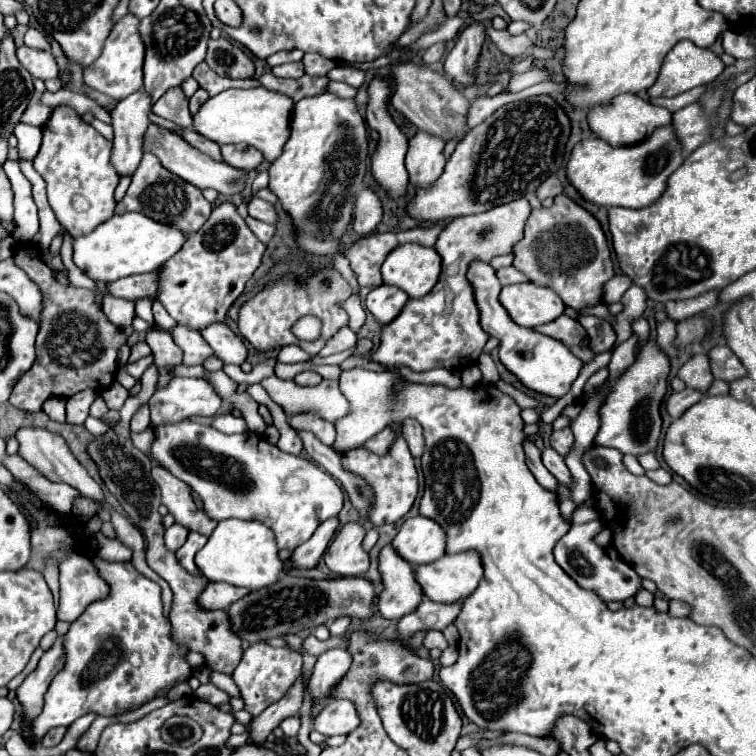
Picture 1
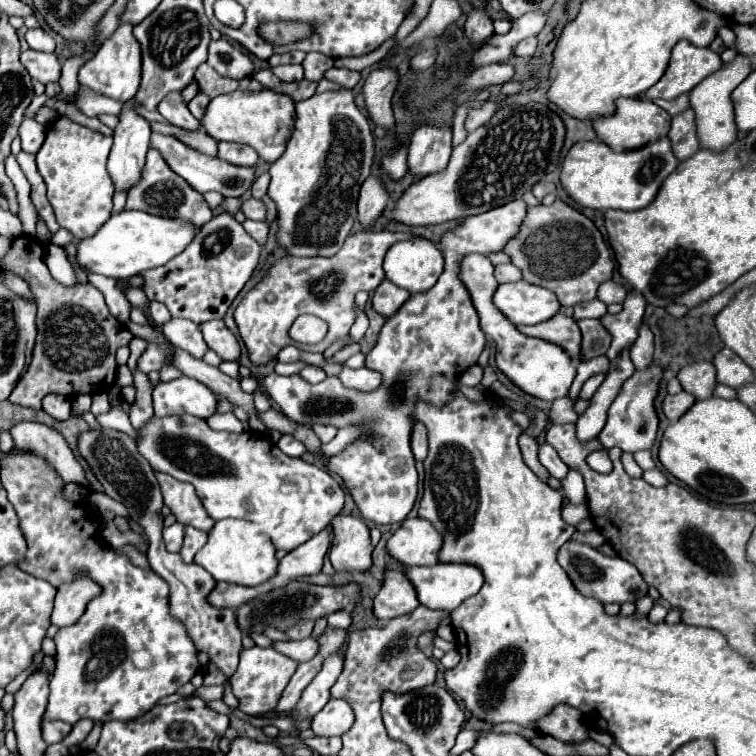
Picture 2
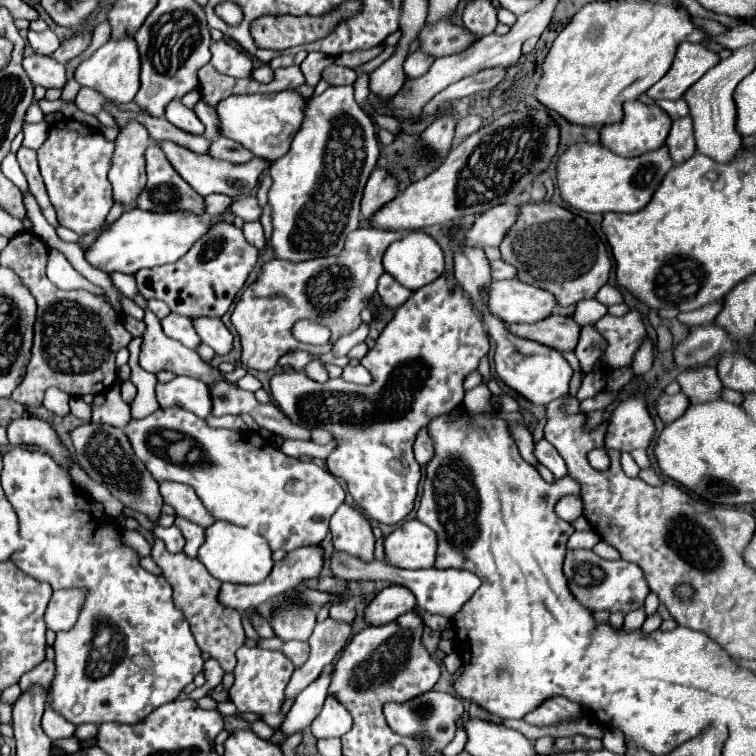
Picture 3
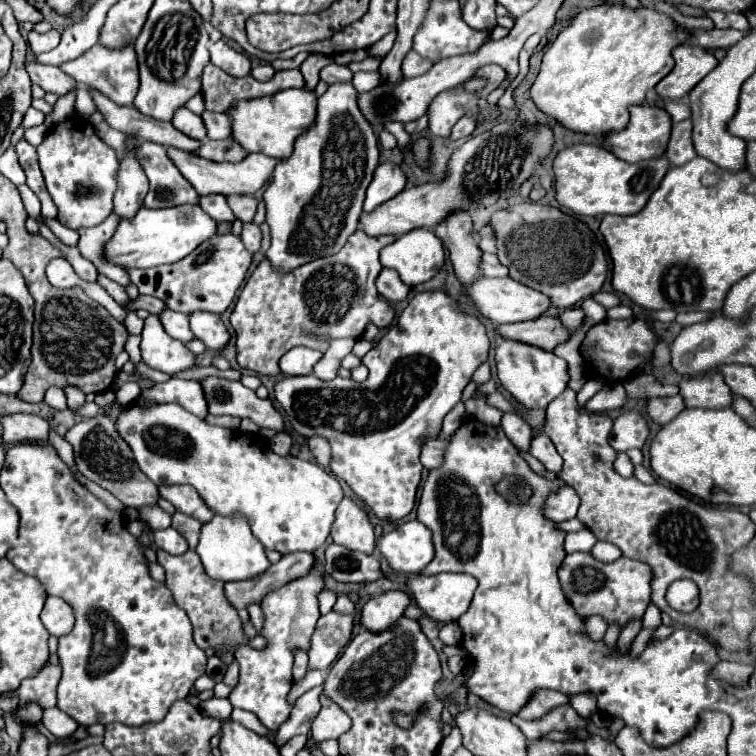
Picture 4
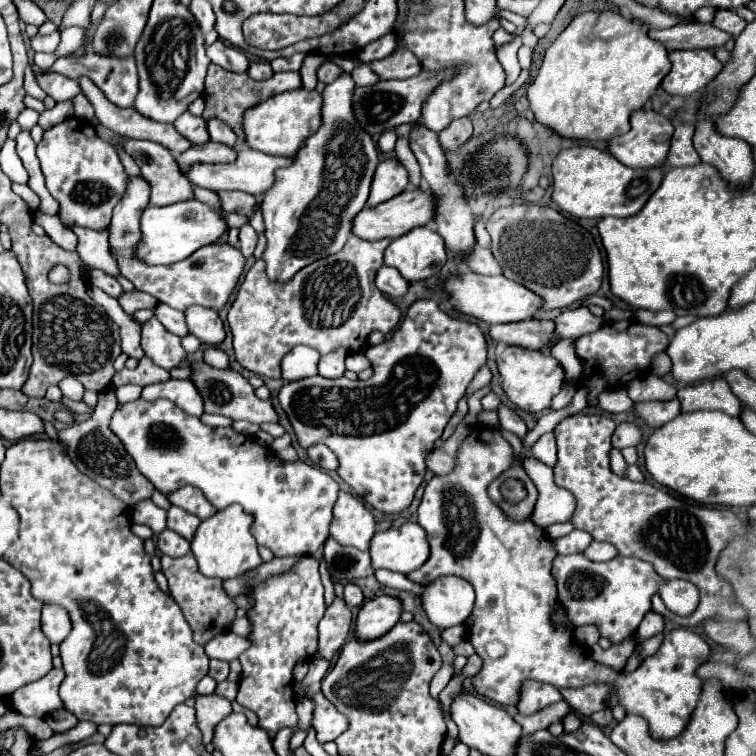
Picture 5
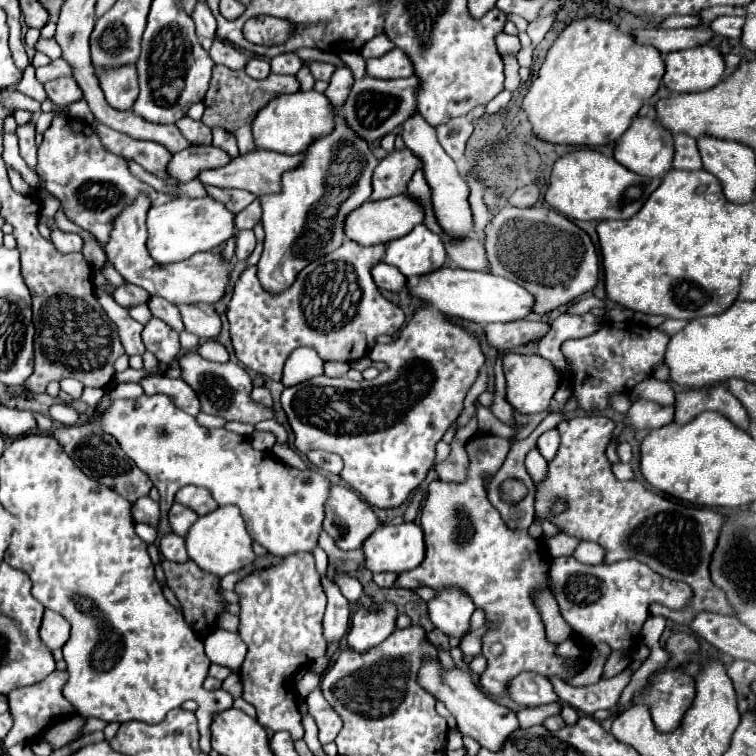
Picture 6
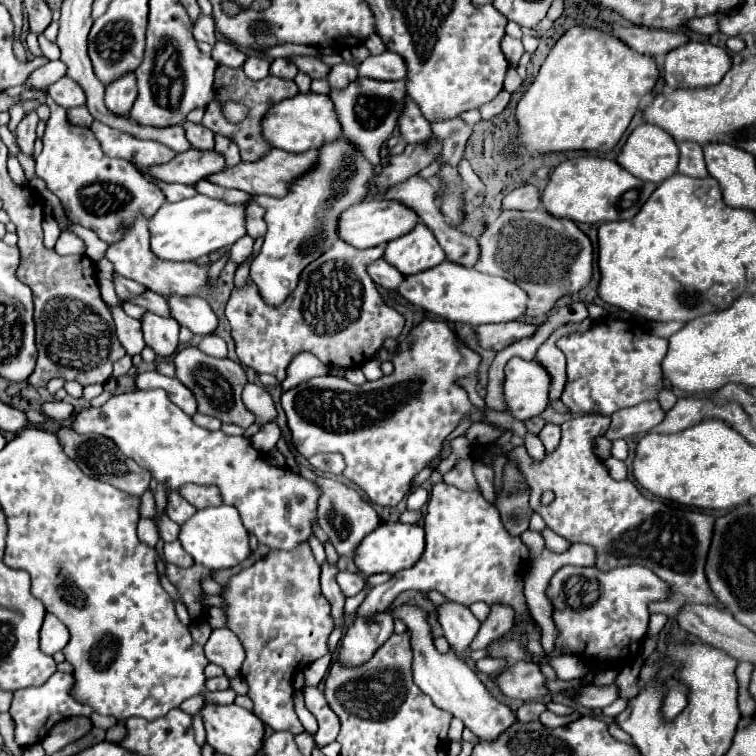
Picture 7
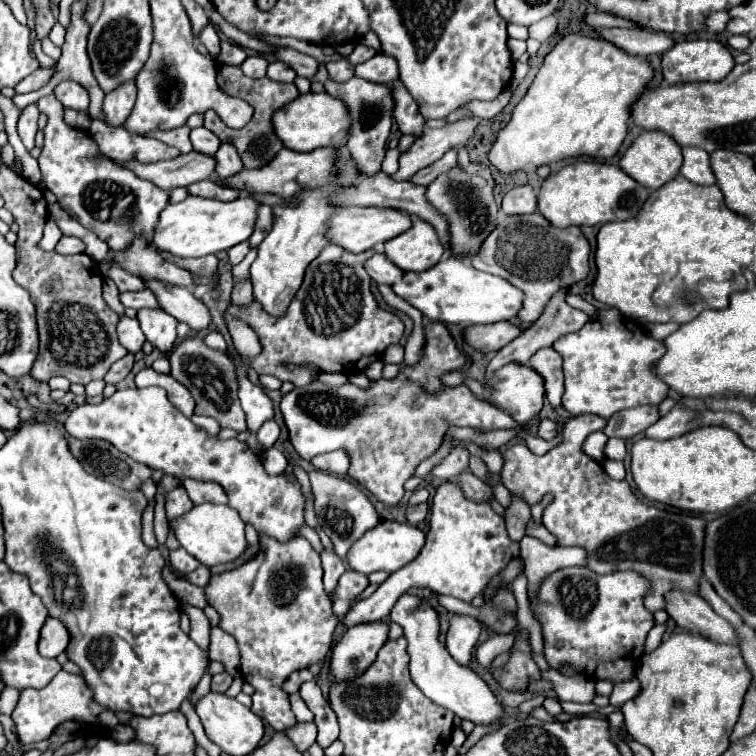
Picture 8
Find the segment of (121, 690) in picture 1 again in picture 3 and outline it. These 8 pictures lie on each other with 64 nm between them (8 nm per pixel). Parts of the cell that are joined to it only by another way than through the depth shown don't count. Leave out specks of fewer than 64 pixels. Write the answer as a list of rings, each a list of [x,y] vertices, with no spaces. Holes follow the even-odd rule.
[[[20,446],[10,448],[4,454],[2,488],[18,514],[20,538],[24,544],[24,550],[16,552],[12,562],[28,576],[48,582],[54,590],[64,588],[64,582],[88,588],[78,622],[70,630],[56,634],[56,676],[50,690],[50,708],[76,726],[84,722],[136,724],[160,704],[176,700],[182,688],[202,672],[204,660],[194,636],[190,634],[188,622],[172,604],[172,586],[166,578],[146,572],[138,564],[138,554],[118,542],[120,530],[114,520],[104,514],[102,504],[92,496],[78,492],[68,472],[48,454]]]

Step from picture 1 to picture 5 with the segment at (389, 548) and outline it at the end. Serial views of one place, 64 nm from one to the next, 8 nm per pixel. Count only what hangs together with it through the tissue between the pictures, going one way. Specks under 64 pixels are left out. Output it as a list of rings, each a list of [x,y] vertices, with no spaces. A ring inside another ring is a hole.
[[[376,596],[362,604],[356,618],[356,636],[362,640],[374,640],[384,636],[402,614],[402,600],[396,596]]]

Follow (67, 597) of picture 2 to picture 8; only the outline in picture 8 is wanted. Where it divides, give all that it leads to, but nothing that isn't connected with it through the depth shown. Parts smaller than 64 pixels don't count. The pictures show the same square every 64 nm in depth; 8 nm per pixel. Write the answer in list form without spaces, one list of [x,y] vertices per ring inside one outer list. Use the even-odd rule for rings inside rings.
[[[48,618],[40,630],[38,650],[46,658],[56,658],[60,652],[66,650],[68,640],[70,640],[70,634],[66,626],[56,618]]]

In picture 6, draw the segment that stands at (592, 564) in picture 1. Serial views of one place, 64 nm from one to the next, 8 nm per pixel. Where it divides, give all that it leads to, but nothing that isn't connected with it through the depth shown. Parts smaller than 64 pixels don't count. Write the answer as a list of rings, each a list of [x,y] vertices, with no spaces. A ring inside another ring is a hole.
[[[574,556],[552,558],[550,590],[560,604],[564,620],[572,630],[590,644],[606,642],[612,650],[632,650],[638,632],[648,618],[648,606],[660,602],[668,608],[682,610],[692,600],[692,588],[684,582],[668,580],[638,560],[622,560],[614,564],[582,564]]]

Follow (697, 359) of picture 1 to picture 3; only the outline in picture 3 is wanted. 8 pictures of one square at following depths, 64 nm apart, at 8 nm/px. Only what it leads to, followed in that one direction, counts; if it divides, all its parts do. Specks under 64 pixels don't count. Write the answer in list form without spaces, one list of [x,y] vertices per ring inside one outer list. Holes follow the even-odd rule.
[[[698,366],[684,370],[682,374],[678,374],[676,380],[692,404],[702,404],[720,398],[722,382],[714,366]]]

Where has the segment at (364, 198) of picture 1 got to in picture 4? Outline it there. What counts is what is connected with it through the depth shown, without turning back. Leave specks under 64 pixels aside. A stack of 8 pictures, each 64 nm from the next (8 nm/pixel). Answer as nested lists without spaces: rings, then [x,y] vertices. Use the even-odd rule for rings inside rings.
[[[380,164],[374,172],[374,178],[366,190],[366,200],[364,200],[364,212],[372,212],[378,208],[382,202],[394,198],[396,194],[402,192],[406,184],[406,176],[402,170],[394,164]]]

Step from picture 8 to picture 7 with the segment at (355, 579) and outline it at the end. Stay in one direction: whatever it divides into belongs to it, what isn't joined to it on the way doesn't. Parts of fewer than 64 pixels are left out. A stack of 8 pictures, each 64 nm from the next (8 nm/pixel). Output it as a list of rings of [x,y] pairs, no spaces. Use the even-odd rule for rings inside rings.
[[[340,572],[336,576],[336,582],[338,582],[338,586],[340,586],[340,590],[344,592],[346,598],[356,596],[364,588],[364,580],[358,574],[352,574],[352,572]]]

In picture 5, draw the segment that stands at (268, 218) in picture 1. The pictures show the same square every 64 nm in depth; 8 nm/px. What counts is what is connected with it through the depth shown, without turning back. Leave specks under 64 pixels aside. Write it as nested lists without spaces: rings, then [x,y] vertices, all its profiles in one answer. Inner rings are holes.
[[[218,192],[220,200],[222,200],[222,208],[226,208],[228,212],[236,212],[242,216],[252,216],[252,210],[256,206],[256,198],[252,194],[244,194],[244,192]]]

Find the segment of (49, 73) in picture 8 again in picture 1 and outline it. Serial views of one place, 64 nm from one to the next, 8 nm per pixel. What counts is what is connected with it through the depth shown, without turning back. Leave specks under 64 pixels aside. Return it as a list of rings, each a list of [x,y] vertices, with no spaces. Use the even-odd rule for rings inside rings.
[[[126,14],[114,24],[110,36],[106,38],[102,56],[96,60],[96,64],[90,64],[88,68],[84,68],[84,80],[88,86],[92,86],[98,92],[104,92],[116,100],[122,100],[142,88],[144,42],[142,42],[138,26],[140,26],[140,18],[136,18],[134,14]]]

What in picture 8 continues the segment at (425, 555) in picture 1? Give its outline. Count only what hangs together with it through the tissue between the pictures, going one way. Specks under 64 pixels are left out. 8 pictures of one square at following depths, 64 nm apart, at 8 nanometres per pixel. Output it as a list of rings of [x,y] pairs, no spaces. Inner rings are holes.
[[[380,522],[376,528],[368,530],[356,544],[352,544],[348,552],[348,562],[352,570],[362,572],[362,574],[372,574],[378,570],[384,570],[388,574],[404,568],[404,564],[410,564],[420,550],[424,548],[424,532],[416,526],[410,524],[400,524],[400,522]]]

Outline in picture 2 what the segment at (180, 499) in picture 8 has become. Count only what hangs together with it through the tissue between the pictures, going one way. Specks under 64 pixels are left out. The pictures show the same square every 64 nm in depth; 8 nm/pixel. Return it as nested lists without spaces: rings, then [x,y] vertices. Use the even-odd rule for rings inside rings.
[[[186,526],[186,536],[184,536],[184,546],[180,550],[180,556],[186,564],[192,564],[194,562],[194,554],[206,544],[208,540],[208,534],[202,532],[202,530],[196,530],[192,526]]]

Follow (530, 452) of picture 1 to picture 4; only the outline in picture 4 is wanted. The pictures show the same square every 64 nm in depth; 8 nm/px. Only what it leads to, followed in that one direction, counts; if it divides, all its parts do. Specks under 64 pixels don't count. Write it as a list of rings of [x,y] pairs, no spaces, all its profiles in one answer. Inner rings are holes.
[[[508,412],[508,414],[502,416],[502,428],[504,428],[506,436],[512,440],[512,444],[518,450],[522,450],[522,452],[530,450],[532,430],[530,430],[530,426],[516,412]]]

